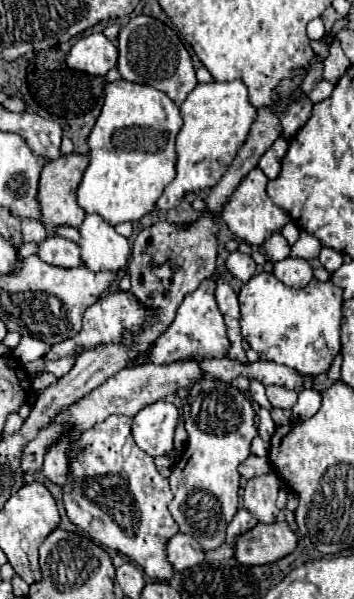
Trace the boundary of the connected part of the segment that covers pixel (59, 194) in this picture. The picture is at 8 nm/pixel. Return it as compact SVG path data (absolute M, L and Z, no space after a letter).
M67 154L67 156L59 156L55 160L49 160L41 172L41 180L39 180L39 202L41 202L41 212L43 212L43 226L53 228L53 226L75 226L79 228L83 218L85 218L85 210L77 204L77 188L79 182L83 178L83 172L89 164L89 156L87 154Z

